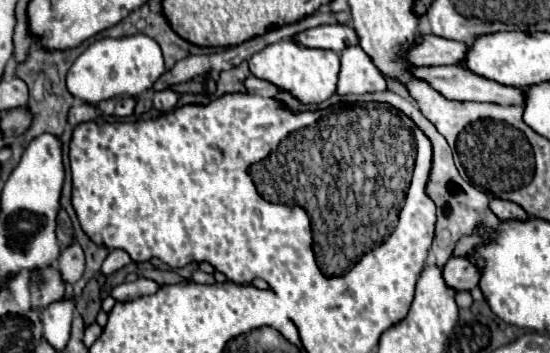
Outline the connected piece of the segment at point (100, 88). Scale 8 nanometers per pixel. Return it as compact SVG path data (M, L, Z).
M145 34L125 36L125 38L101 38L93 42L71 66L67 74L67 88L75 98L89 104L99 104L115 96L141 96L145 94L157 78L165 72L163 56L159 44Z

